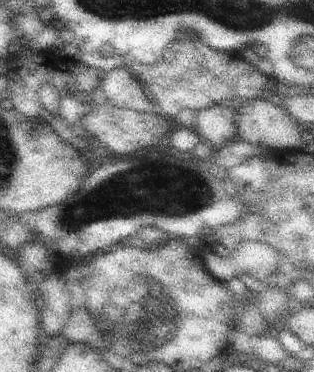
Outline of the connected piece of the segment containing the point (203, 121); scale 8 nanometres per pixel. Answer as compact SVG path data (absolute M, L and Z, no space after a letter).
M224 104L201 108L195 114L192 129L213 150L236 140L235 110Z

